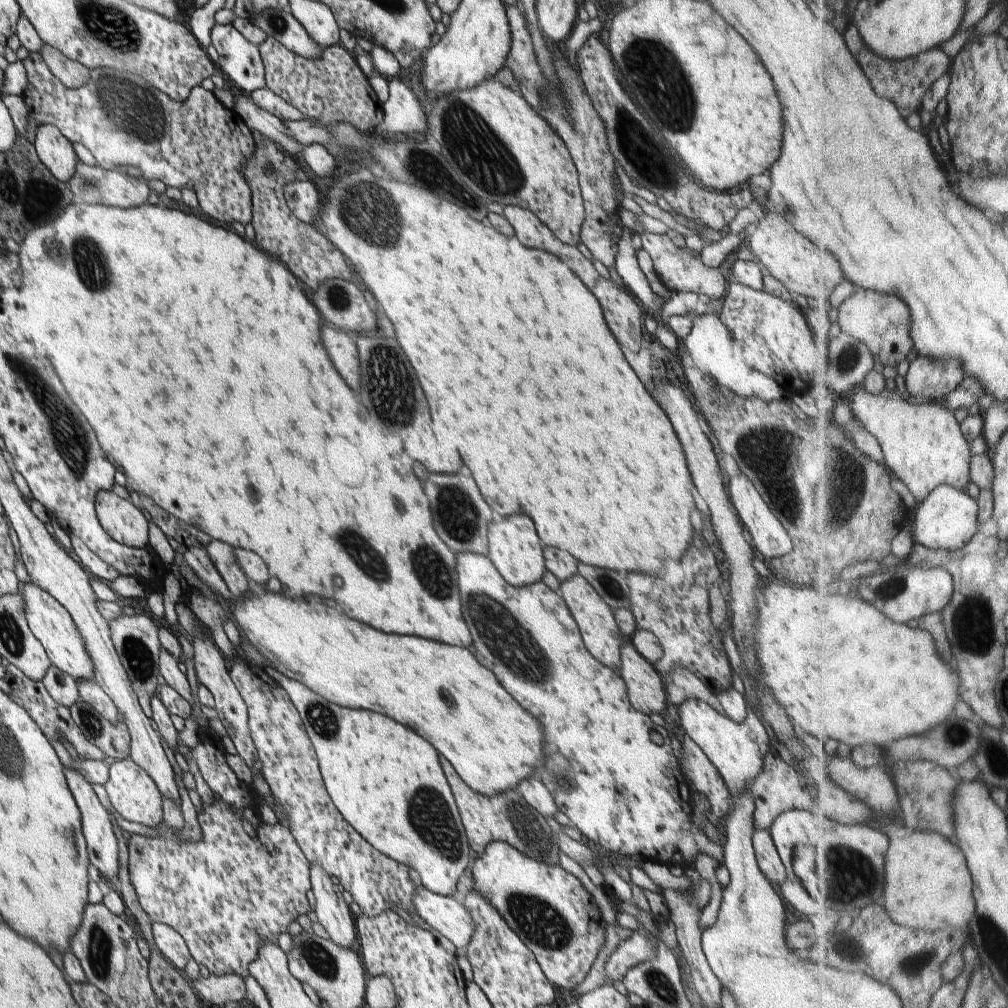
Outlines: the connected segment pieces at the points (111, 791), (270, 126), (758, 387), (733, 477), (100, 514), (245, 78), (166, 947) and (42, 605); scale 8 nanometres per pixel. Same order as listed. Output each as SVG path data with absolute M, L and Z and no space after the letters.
M131 759L116 761L109 768L109 780L105 786L112 807L128 821L148 827L159 827L163 823L163 798L154 780Z
M239 95L238 97L234 96L234 100L234 111L240 115L251 131L267 136L271 141L280 144L286 152L290 152L296 158L302 158L302 145L289 136L288 128L284 126L283 120L258 108L251 98Z
M714 312L698 315L693 319L690 334L680 341L681 349L689 352L694 364L705 374L710 375L720 387L735 392L738 396L779 401L784 388L762 371L753 369L745 360L742 343L739 343Z
M733 467L728 480L728 494L730 494L729 499L732 501L741 523L746 528L748 540L754 546L756 552L760 552L768 561L771 558L784 556L791 551L793 542L786 529L780 524L770 508L766 506L766 502L762 500L762 496L755 489L754 483L742 471L736 471Z
M100 491L96 496L95 510L102 529L115 542L138 549L148 548L148 520L132 502L112 491Z
M232 25L216 26L212 30L211 43L218 52L218 60L215 62L218 70L229 76L230 80L244 92L266 87L265 70L260 56L259 48L246 40Z
M152 922L152 933L156 948L176 969L183 973L188 965L191 954L182 936L163 923Z
M36 583L20 585L19 592L24 600L28 627L34 637L43 645L51 665L66 672L67 675L71 675L75 680L93 680L94 666L92 660L70 614Z

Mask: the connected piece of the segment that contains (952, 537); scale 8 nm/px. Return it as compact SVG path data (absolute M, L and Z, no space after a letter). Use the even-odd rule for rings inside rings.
M950 483L941 484L917 508L915 537L920 547L928 545L935 549L958 551L970 544L983 530L978 498Z

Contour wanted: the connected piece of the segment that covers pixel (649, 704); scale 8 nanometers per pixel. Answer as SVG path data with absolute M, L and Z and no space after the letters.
M629 640L620 648L618 674L626 684L630 704L645 715L671 709L662 676L637 650Z

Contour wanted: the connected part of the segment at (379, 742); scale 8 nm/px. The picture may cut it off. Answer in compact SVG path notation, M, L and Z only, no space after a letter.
M272 667L266 672L284 688L298 710L304 730L314 746L326 791L346 823L379 852L418 872L427 890L441 896L457 897L457 885L470 862L471 848L434 746L413 729L384 714L340 708Z

